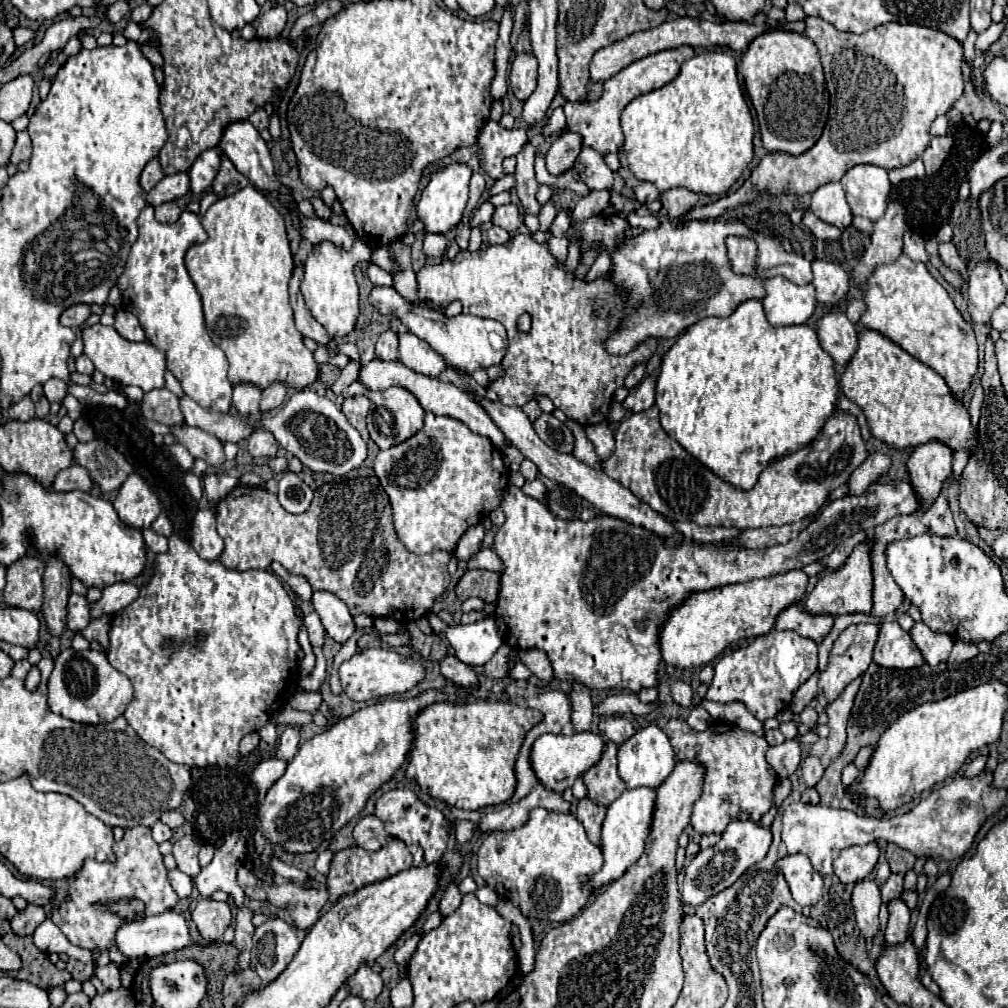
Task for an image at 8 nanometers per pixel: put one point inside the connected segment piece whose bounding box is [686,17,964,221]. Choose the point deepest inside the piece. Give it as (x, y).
(887, 85)

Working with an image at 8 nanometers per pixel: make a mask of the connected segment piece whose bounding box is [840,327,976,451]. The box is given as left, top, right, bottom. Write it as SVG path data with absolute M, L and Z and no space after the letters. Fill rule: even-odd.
M866 327L858 331L858 349L840 375L840 387L866 415L870 433L890 447L912 449L932 439L948 443L952 451L972 451L976 445L976 429L970 423L968 409L954 401L944 379L880 331Z

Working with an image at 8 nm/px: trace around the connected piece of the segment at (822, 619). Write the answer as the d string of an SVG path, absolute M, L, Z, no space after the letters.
M802 601L788 605L786 609L782 609L776 617L774 627L776 629L792 629L798 635L808 635L810 639L816 639L816 643L820 643L828 631L832 629L832 615L812 615L804 609Z

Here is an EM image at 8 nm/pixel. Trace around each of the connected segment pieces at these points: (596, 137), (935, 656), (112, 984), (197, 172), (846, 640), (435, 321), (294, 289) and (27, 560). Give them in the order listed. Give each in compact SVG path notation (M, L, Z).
M680 45L676 49L652 53L644 59L638 59L632 65L624 67L620 73L616 73L614 77L604 81L604 93L600 95L600 99L590 101L590 103L566 103L564 105L564 113L566 113L566 121L568 121L570 131L580 133L584 139L584 147L592 147L602 155L608 151L616 151L624 143L624 135L620 129L622 109L634 97L648 93L648 91L654 91L654 89L660 89L666 83L674 81L676 75L680 73L680 65L690 57L694 57L694 49L690 45Z
M918 621L912 631L912 641L914 645L920 649L924 661L930 665L930 667L936 667L938 663L946 661L950 651L952 651L952 645L954 641L948 639L948 635L936 635L928 625L924 625L922 621Z
M114 963L106 965L106 967L96 967L96 973L94 973L108 991L116 991L116 989L122 989L122 981L120 981L120 971Z
M218 147L204 151L194 165L188 169L188 177L190 177L190 191L192 193L204 193L210 189L210 183L216 177L216 171L220 167L220 151Z
M874 623L850 625L834 641L832 651L830 651L830 657L828 657L828 665L826 665L826 669L818 677L818 689L820 689L820 695L824 697L826 705L832 703L844 691L844 687L850 681L854 681L856 677L860 677L868 669L868 665L872 663L872 651L874 651L874 645L876 645L878 629L880 629L880 625L874 625Z
M374 285L368 295L368 301L378 313L398 317L408 327L410 333L414 333L418 339L426 341L435 351L438 351L444 357L446 365L464 370L480 387L486 387L490 383L487 369L499 365L506 354L508 347L506 329L502 323L494 319L466 315L466 313L456 317L446 317L440 309L432 309L424 301L414 303L404 299L394 287Z
M294 267L292 279L290 279L290 307L294 311L294 321L296 321L296 329L304 335L314 339L320 345L328 345L330 339L328 335L324 335L324 327L320 327L320 323L316 323L316 319L312 319L310 311L304 305L304 297L300 295L300 281L304 277L302 267Z
M22 557L6 571L4 603L8 607L40 613L42 607L42 573L44 563L36 557Z

